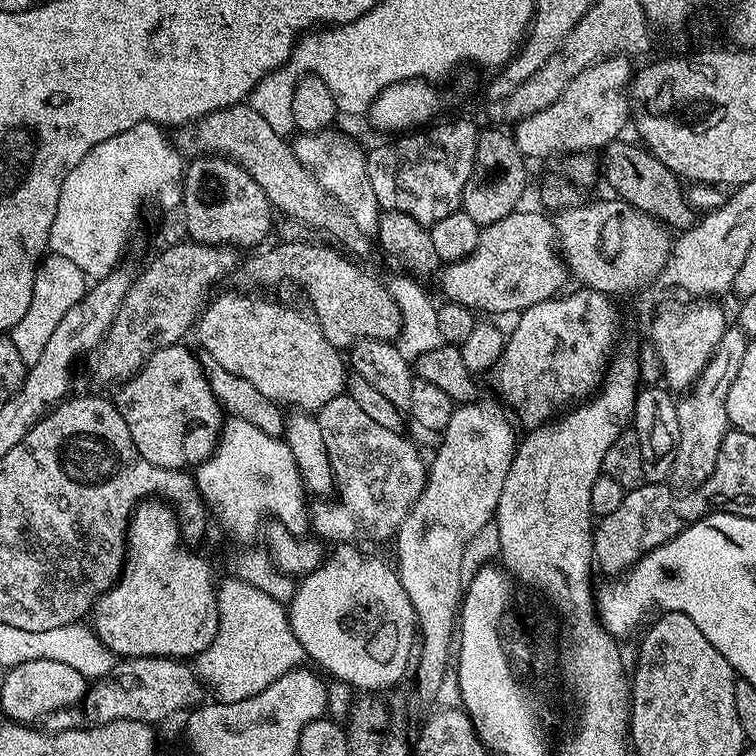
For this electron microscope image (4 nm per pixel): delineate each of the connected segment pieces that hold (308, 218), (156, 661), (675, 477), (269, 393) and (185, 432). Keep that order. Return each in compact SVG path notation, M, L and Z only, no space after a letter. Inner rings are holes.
M248 102L206 114L200 120L177 127L175 132L174 143L185 157L195 158L205 154L224 156L240 164L242 170L246 170L246 174L262 186L262 194L266 194L277 213L286 212L294 219L325 232L329 241L337 240L332 242L353 257L361 258L367 254L369 233L364 232L344 209L342 202L324 189L312 177L312 172L302 166L302 162L298 162L291 143L279 136Z
M168 654L121 659L84 693L82 707L59 708L46 714L42 721L43 731L55 734L115 720L133 720L156 726L159 720L168 720L175 712L187 713L205 699L206 688L193 665L183 664L180 660L183 659Z
M729 326L695 384L676 400L677 438L675 451L670 457L671 468L667 479L677 489L697 488L702 482L706 482L706 478L710 478L710 474L714 474L714 462L718 462L722 438L730 430L726 414L726 394L730 394L734 374L738 374L738 366L742 366L742 358L749 343L749 337L744 335L739 326Z
M231 291L212 300L198 319L200 344L214 362L246 378L259 393L279 405L289 404L292 410L319 413L330 398L345 391L345 357L340 357L343 355L324 337L323 328L311 315L303 316L288 304L267 300L264 294Z
M178 343L158 350L140 372L115 389L116 409L126 420L138 454L159 468L192 470L210 459L226 423L226 413L214 396L203 363L184 347Z

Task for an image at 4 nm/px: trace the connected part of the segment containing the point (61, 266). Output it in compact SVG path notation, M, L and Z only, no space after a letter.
M45 255L40 265L36 267L34 294L30 298L30 306L26 309L26 314L22 314L21 320L12 327L10 333L24 365L30 366L38 362L46 342L50 342L54 330L58 330L58 322L66 318L69 310L74 310L74 306L84 297L89 287L88 277L82 274L82 270L78 270L78 266L74 266L74 262L69 262L67 258L61 256Z

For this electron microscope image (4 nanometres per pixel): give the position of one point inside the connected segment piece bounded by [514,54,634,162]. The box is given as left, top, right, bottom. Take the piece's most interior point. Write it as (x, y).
(593, 110)

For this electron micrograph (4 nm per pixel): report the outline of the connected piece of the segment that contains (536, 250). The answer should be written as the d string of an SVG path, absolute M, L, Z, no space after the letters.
M524 211L511 212L506 218L498 218L498 222L483 225L478 246L474 246L472 253L464 260L453 260L439 269L440 288L444 291L445 301L461 304L480 314L483 312L519 314L538 302L553 299L563 289L560 287L570 280L570 273L558 247L556 225L551 219L547 220L543 216L545 215L543 211L540 211L541 213Z

